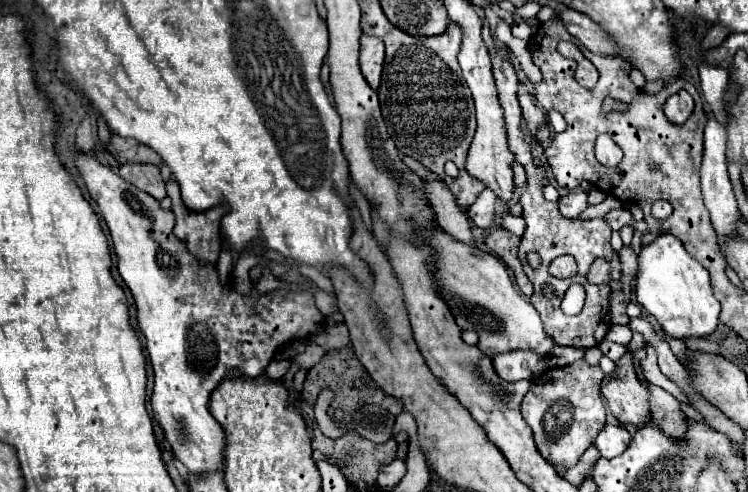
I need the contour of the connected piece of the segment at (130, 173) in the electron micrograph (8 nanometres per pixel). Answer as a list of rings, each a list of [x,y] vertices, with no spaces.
[[[124,163],[120,165],[120,177],[136,185],[138,189],[150,193],[154,199],[162,201],[166,197],[166,183],[160,169],[150,163]]]

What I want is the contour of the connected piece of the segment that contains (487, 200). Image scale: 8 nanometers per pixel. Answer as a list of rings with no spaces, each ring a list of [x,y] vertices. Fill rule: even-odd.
[[[484,189],[478,199],[468,207],[468,215],[474,221],[476,227],[490,227],[494,223],[494,207],[496,207],[496,199],[494,193],[490,189]]]

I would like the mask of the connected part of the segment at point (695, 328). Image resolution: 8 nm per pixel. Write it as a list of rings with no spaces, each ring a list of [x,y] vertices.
[[[658,235],[638,253],[636,301],[652,313],[662,329],[676,339],[710,335],[718,325],[720,303],[712,295],[710,275],[702,263],[688,255],[682,241],[674,235]]]

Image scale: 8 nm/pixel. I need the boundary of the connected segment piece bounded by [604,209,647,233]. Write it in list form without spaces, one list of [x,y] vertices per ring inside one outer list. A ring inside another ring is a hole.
[[[612,209],[610,213],[606,213],[606,215],[604,215],[604,219],[606,219],[606,223],[610,225],[610,229],[612,229],[612,231],[620,231],[624,225],[631,225],[643,233],[647,231],[646,222],[642,220],[638,223],[633,219],[628,209]]]

